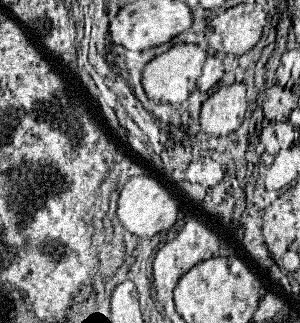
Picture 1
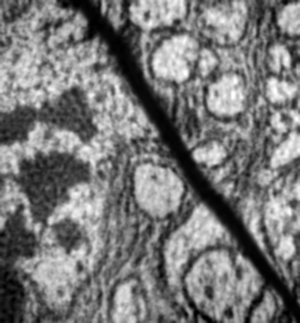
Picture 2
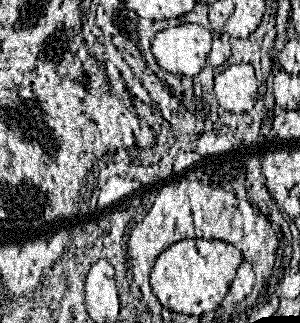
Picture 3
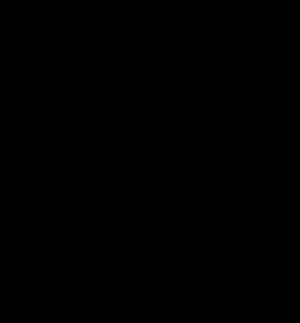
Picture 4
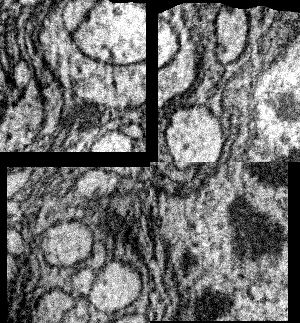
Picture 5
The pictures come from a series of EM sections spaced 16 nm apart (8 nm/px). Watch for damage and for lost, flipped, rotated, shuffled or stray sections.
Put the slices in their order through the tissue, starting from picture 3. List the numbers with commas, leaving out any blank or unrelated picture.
3, 5, 1, 2

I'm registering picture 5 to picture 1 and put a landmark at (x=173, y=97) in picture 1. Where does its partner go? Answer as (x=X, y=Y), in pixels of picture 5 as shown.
(x=118, y=268)

